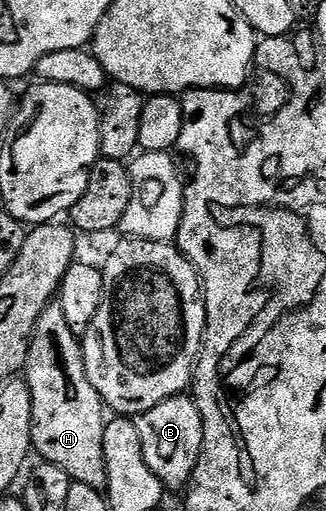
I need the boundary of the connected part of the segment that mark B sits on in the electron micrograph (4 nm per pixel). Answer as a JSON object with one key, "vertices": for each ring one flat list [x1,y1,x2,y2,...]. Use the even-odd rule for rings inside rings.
{"vertices":[[179,395,164,399,164,403,156,403,156,407,137,414,133,422,140,431,144,463,152,467,152,475,156,475,167,490,185,490,191,484,202,450,202,420,193,396]]}

